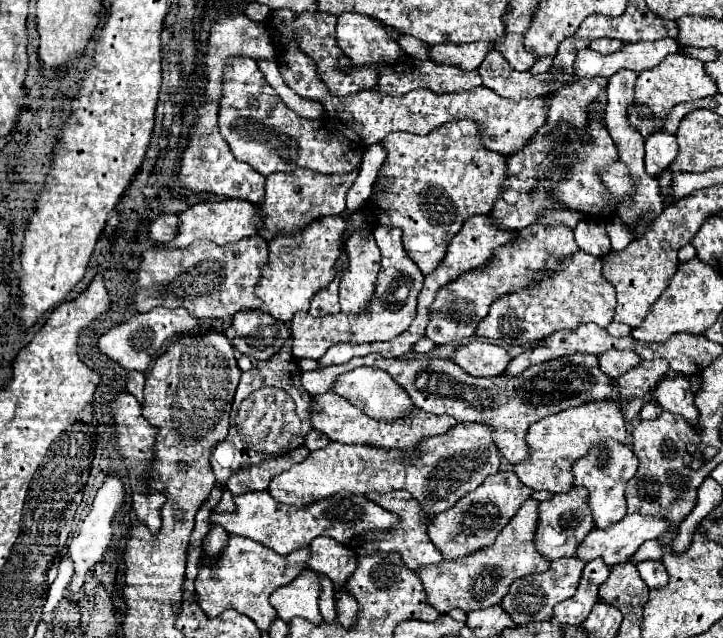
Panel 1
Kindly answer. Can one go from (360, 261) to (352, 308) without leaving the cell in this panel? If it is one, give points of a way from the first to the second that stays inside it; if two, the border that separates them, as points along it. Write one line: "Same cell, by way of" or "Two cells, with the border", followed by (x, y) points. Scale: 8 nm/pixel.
Same cell, by way of (357, 285)

